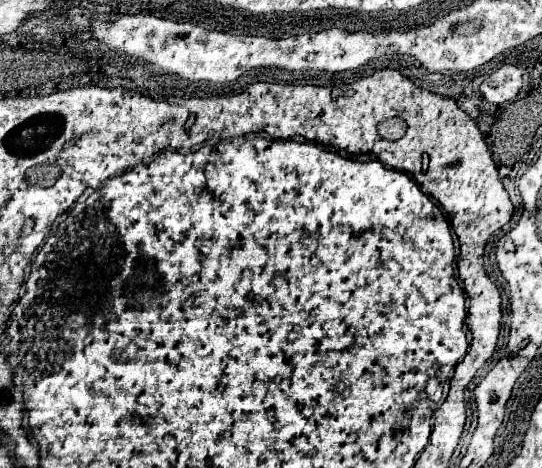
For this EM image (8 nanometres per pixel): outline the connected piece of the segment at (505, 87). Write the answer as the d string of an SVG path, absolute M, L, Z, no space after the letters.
M504 64L482 82L480 92L488 102L502 104L514 100L520 88L522 88L522 70L518 66Z

